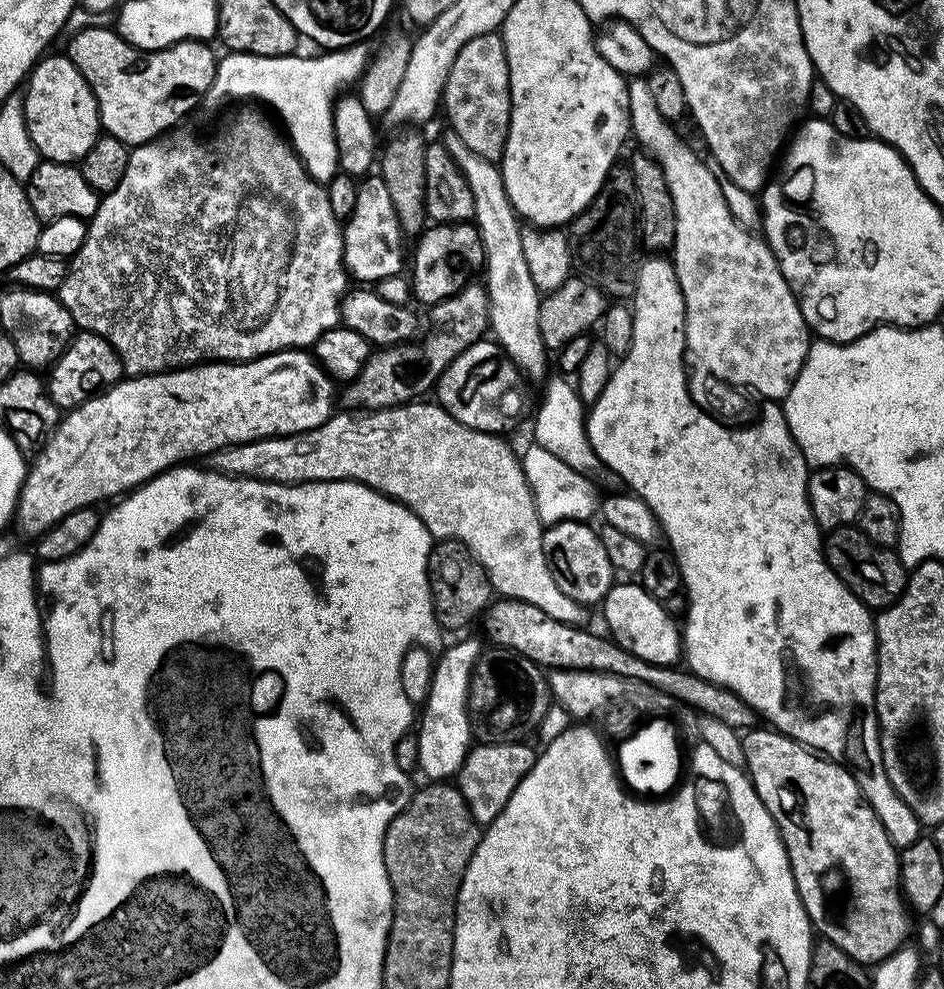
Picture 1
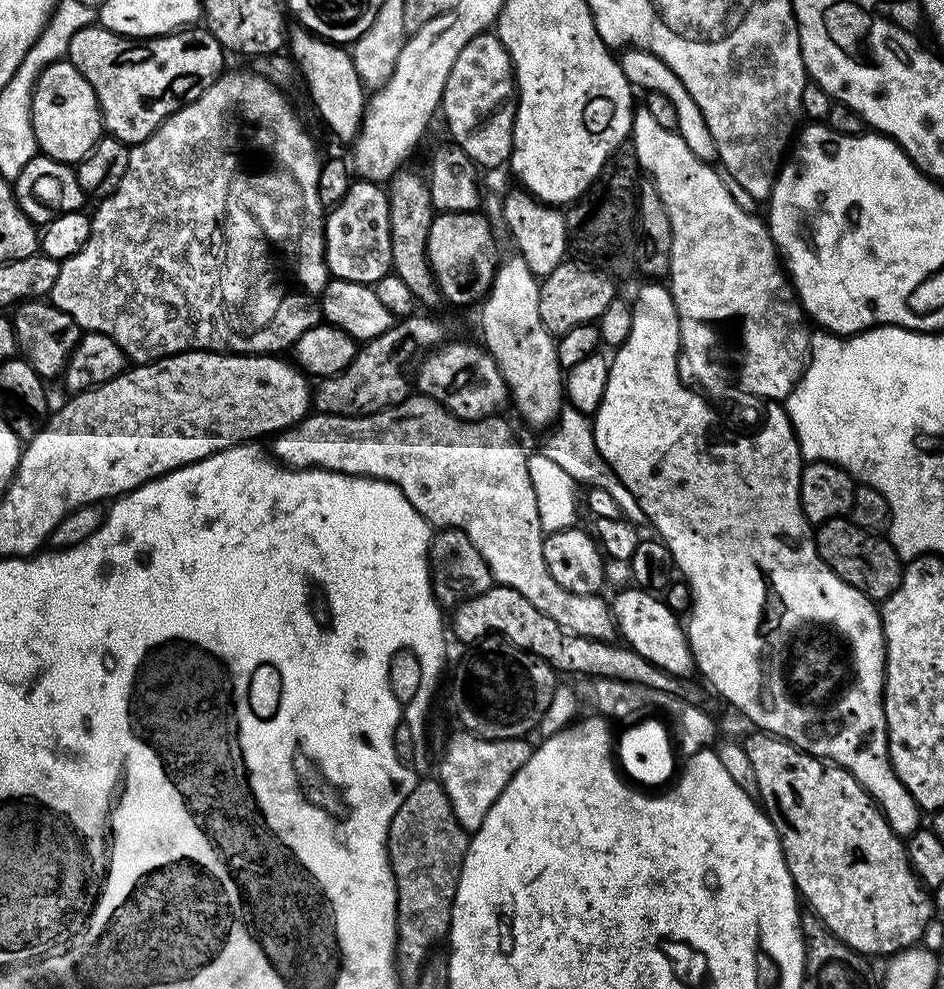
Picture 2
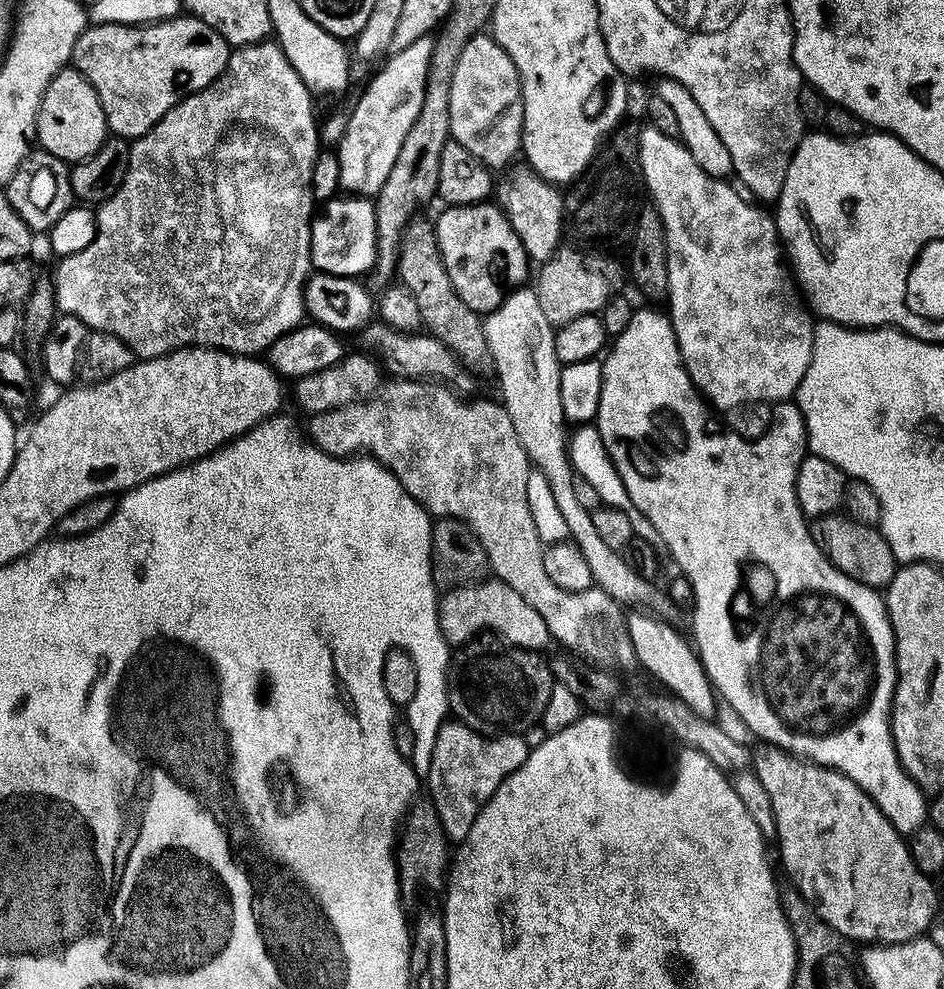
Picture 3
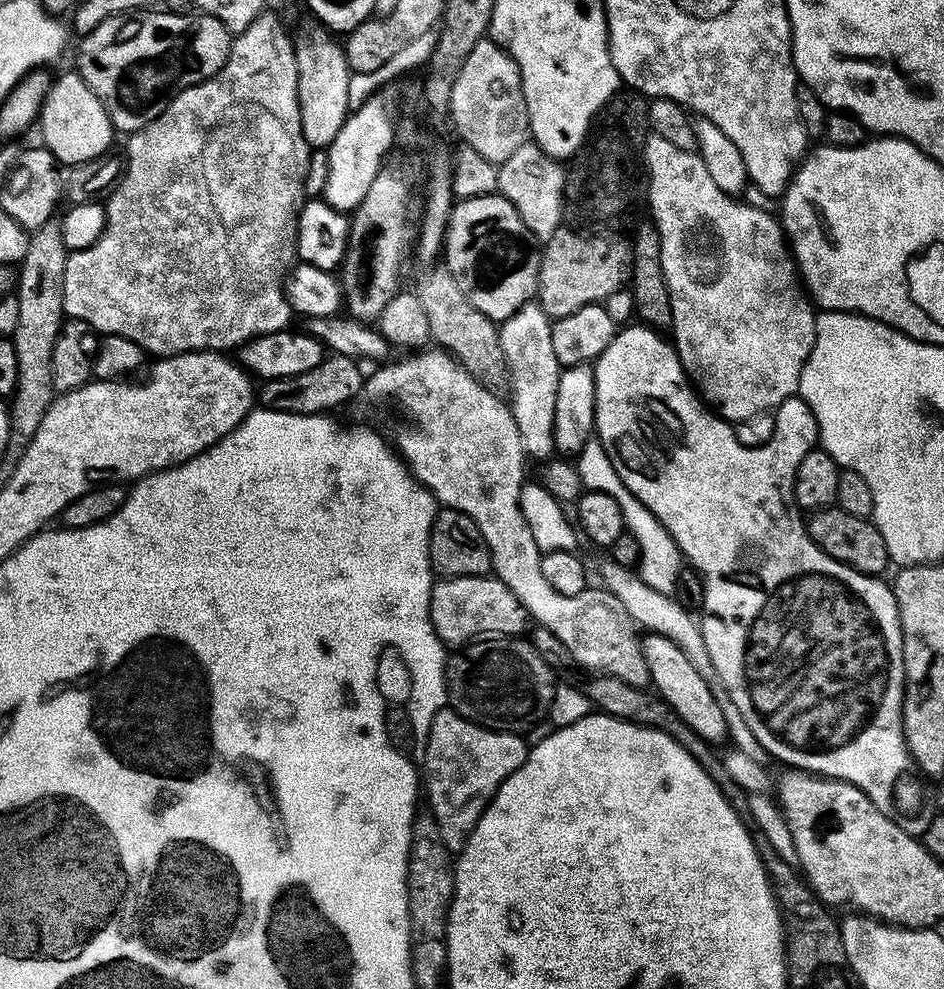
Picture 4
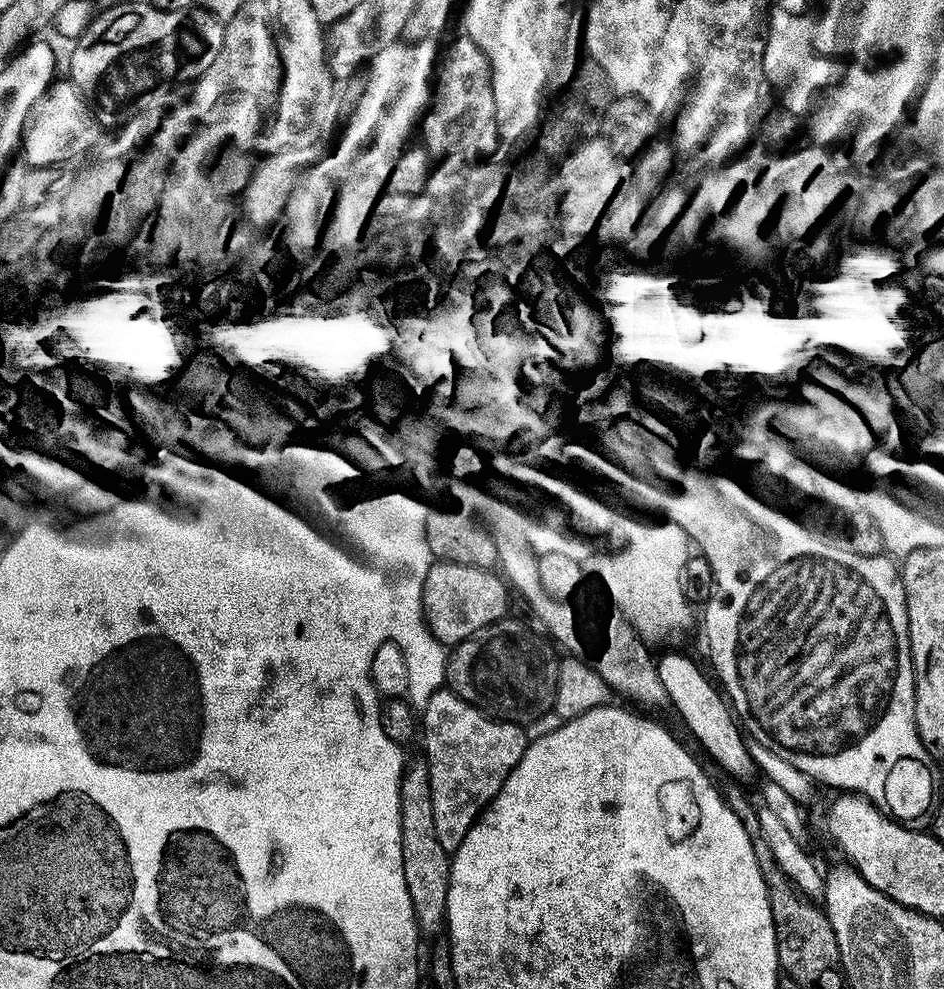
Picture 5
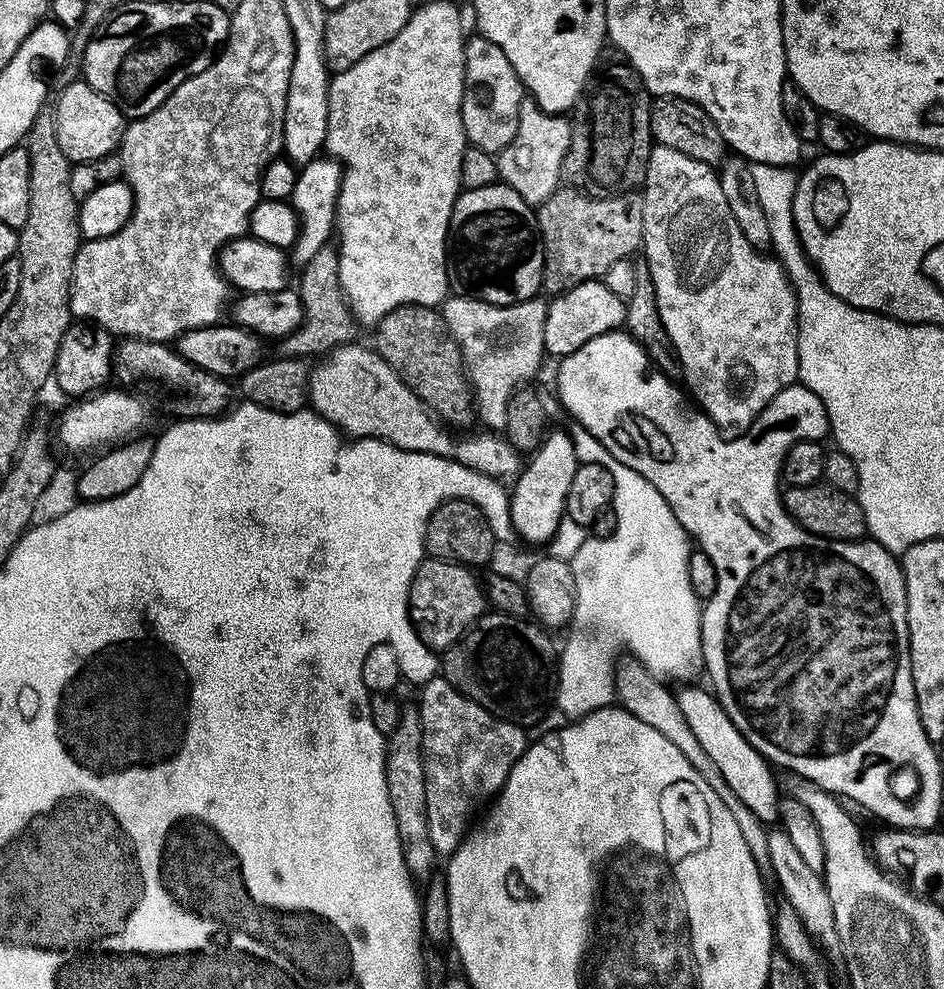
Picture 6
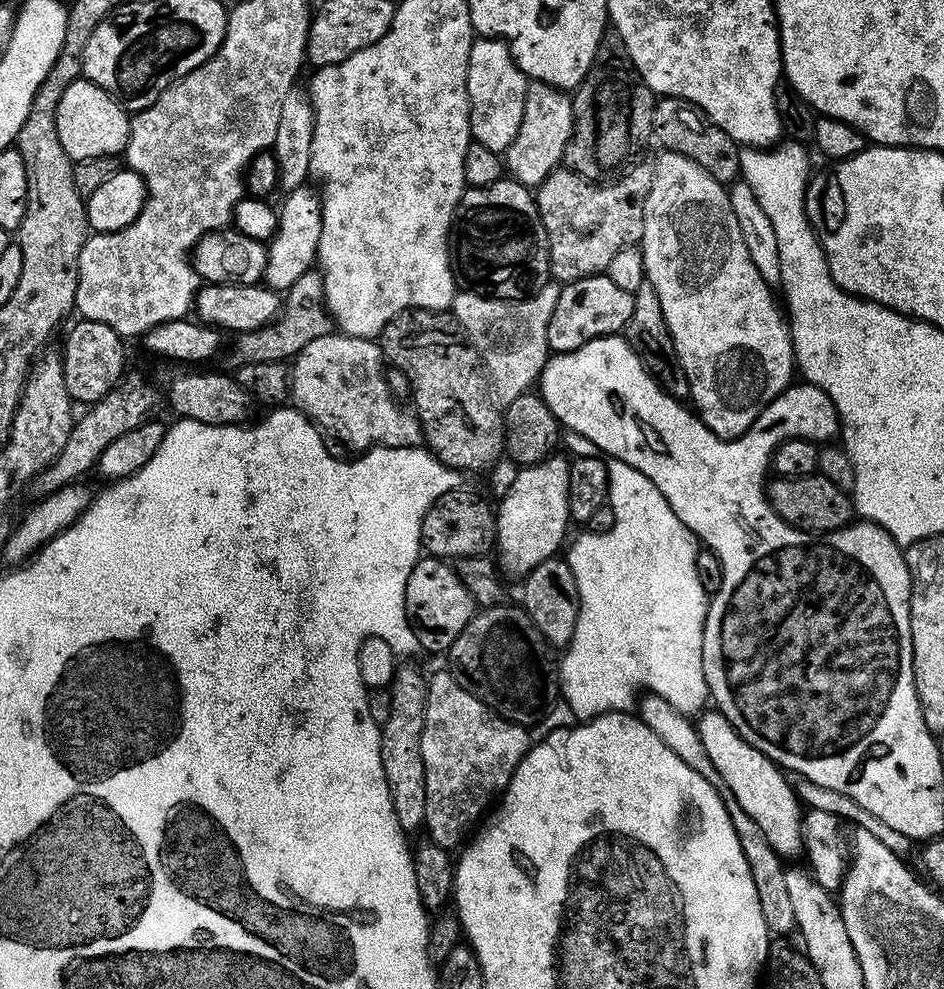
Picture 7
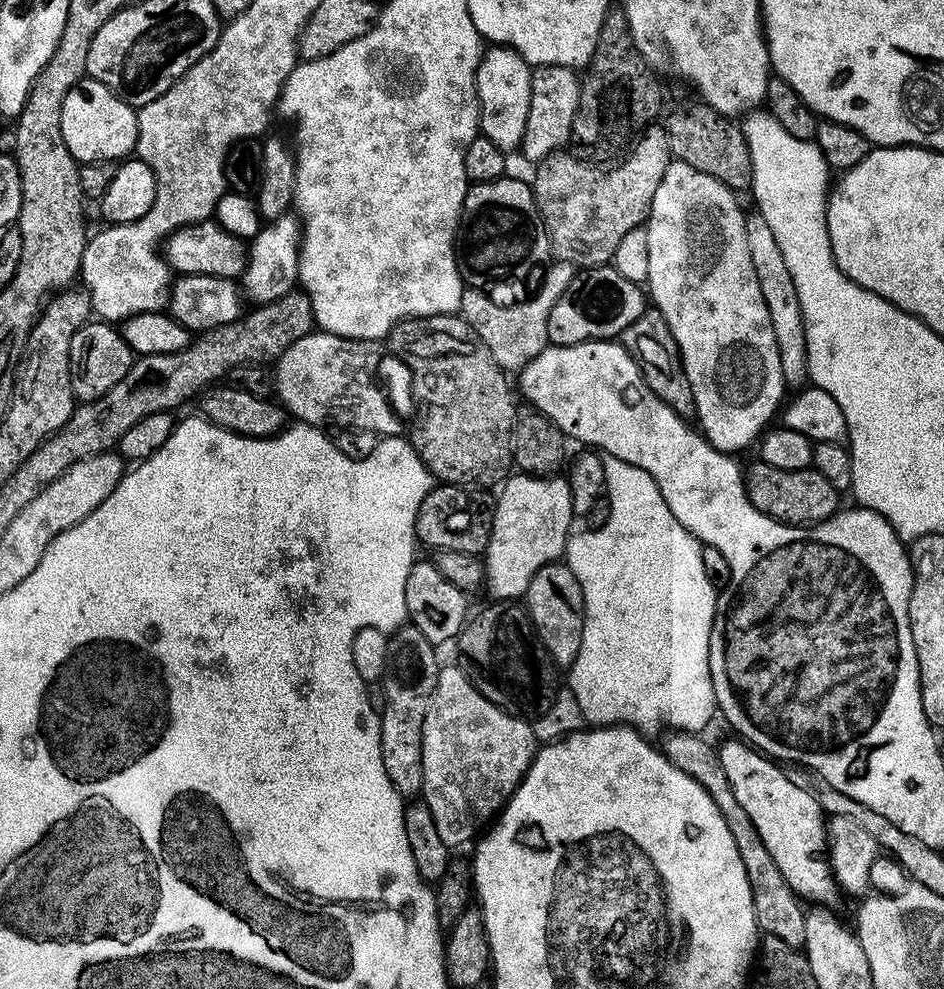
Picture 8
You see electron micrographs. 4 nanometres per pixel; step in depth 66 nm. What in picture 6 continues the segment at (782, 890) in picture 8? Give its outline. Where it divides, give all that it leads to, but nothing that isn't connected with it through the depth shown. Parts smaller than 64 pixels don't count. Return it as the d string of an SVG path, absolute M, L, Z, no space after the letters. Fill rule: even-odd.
M624 658L616 666L616 700L619 707L625 708L634 718L646 722L646 726L652 726L664 738L669 738L670 742L678 750L682 751L683 756L702 776L706 782L713 786L714 792L726 803L726 808L734 817L734 822L738 825L738 830L745 839L746 846L749 847L751 857L754 858L757 865L761 868L769 867L768 852L768 833L767 827L763 821L760 821L752 810L740 798L730 786L726 785L725 778L722 777L721 771L718 770L714 762L707 757L702 746L699 745L698 738L690 729L690 724L683 717L682 710L679 709L676 695L659 677L648 669L641 660L635 658ZM628 659L628 660L624 660Z

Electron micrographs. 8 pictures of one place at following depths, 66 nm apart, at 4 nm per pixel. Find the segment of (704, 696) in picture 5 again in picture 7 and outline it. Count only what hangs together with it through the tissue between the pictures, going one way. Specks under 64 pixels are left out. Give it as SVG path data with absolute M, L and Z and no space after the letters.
M704 710L699 713L695 725L702 744L706 748L706 754L709 755L718 774L722 776L726 786L734 792L735 798L738 798L738 803L746 814L758 824L759 829L765 835L766 842L777 855L781 858L800 856L802 852L800 835L802 804L794 788L788 785L787 778L789 777L770 757L764 756L757 748L747 744L732 729L732 723L720 711L708 711Z

